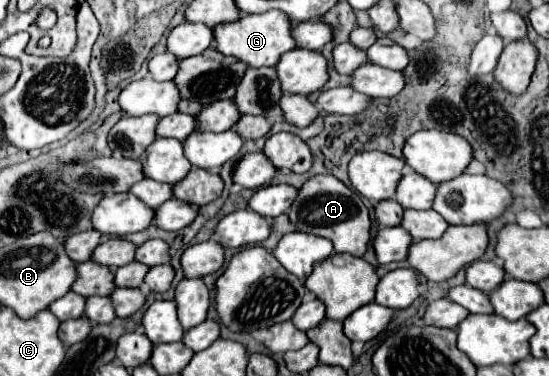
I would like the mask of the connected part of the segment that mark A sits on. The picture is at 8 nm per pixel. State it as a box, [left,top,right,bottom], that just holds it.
[289,175,371,257]

